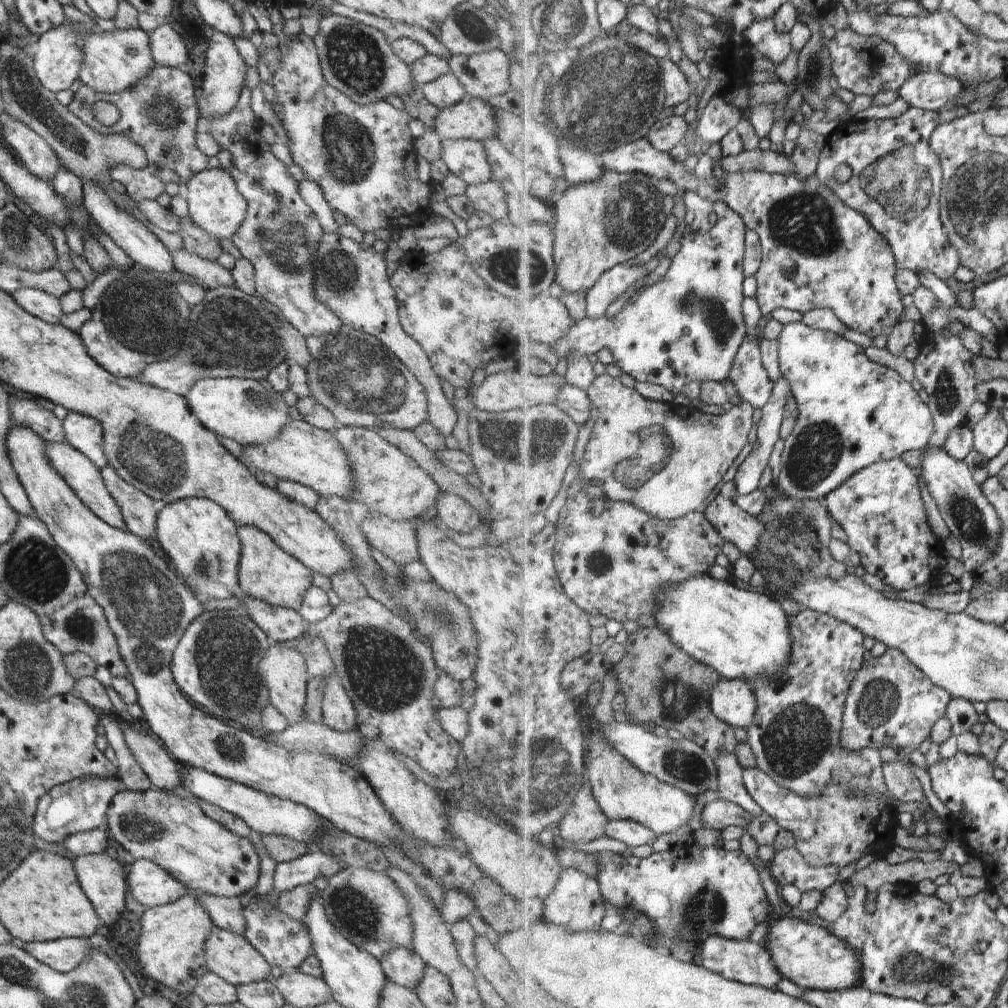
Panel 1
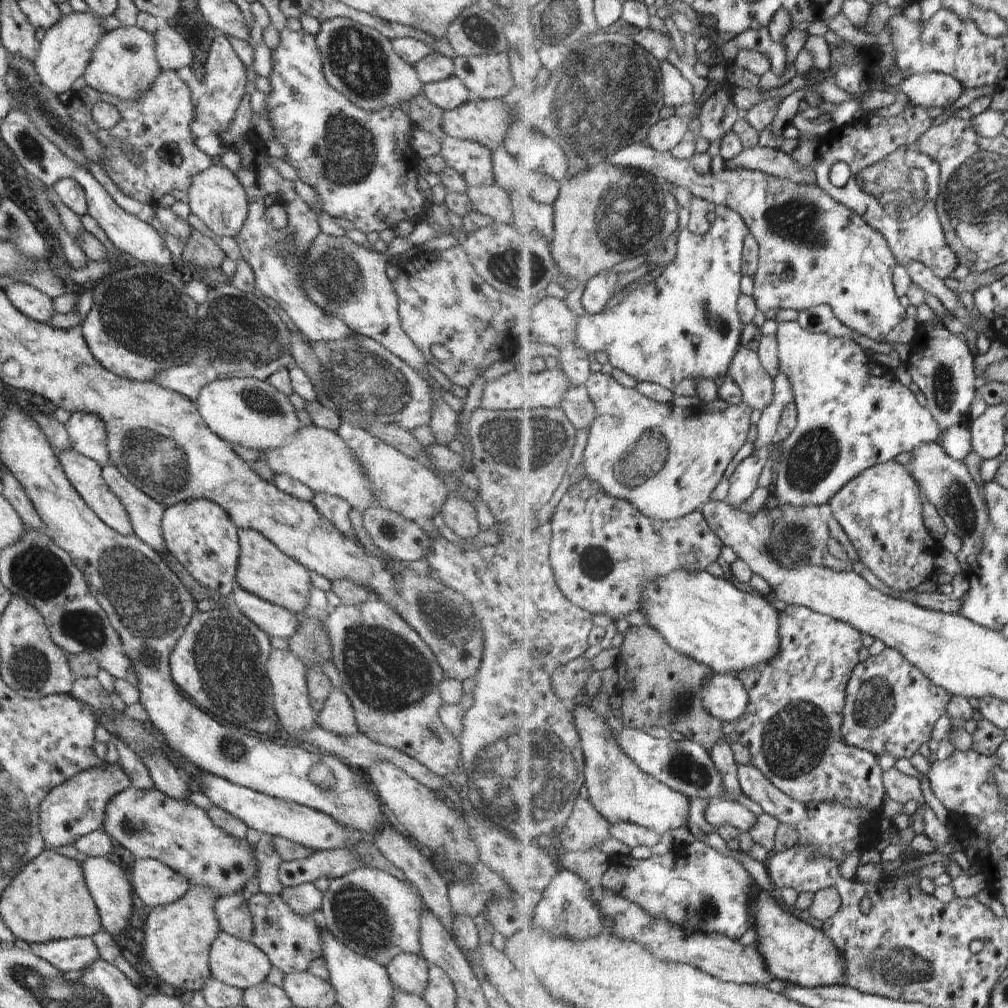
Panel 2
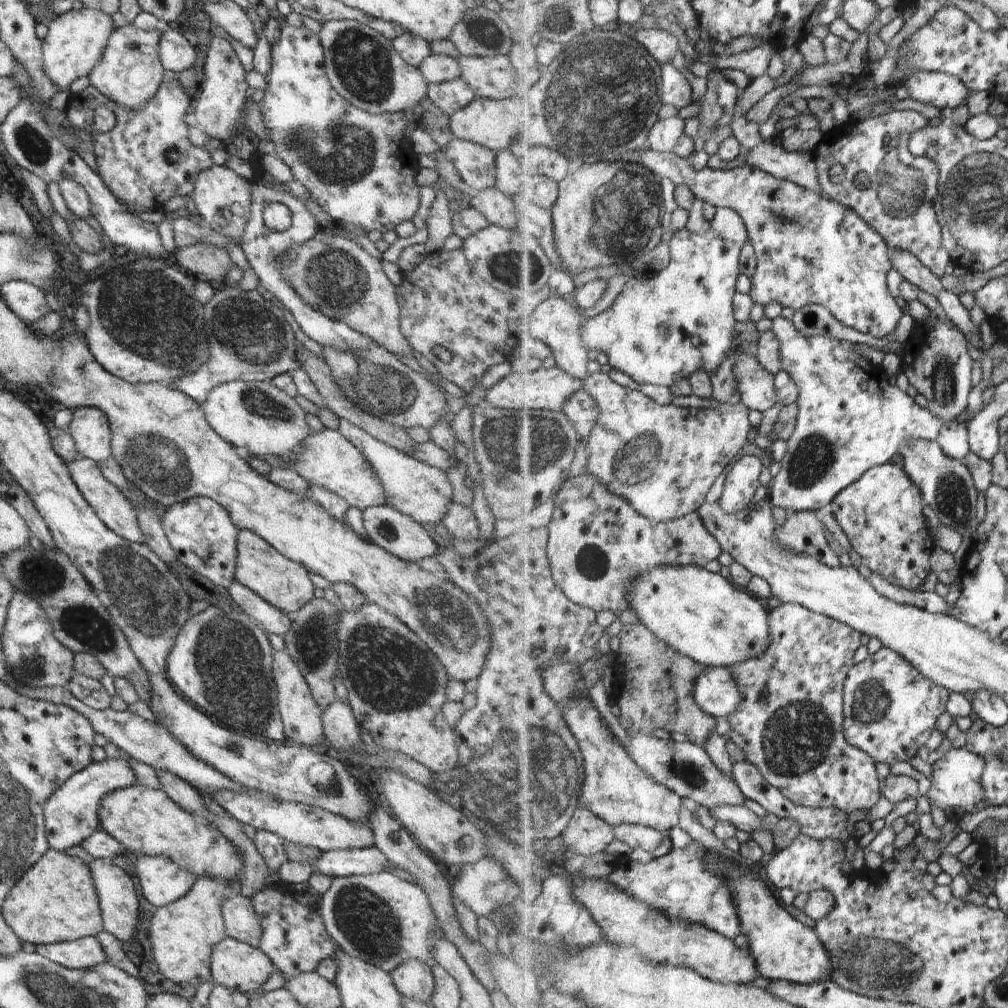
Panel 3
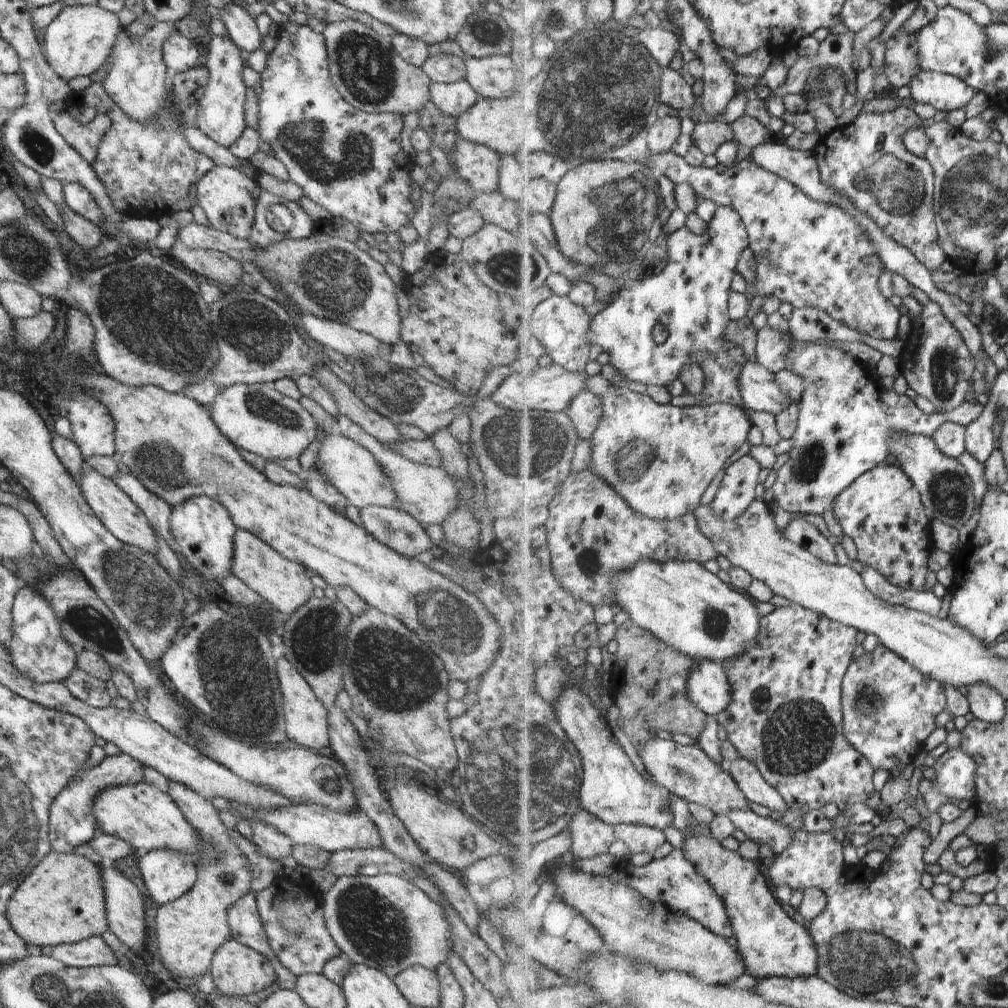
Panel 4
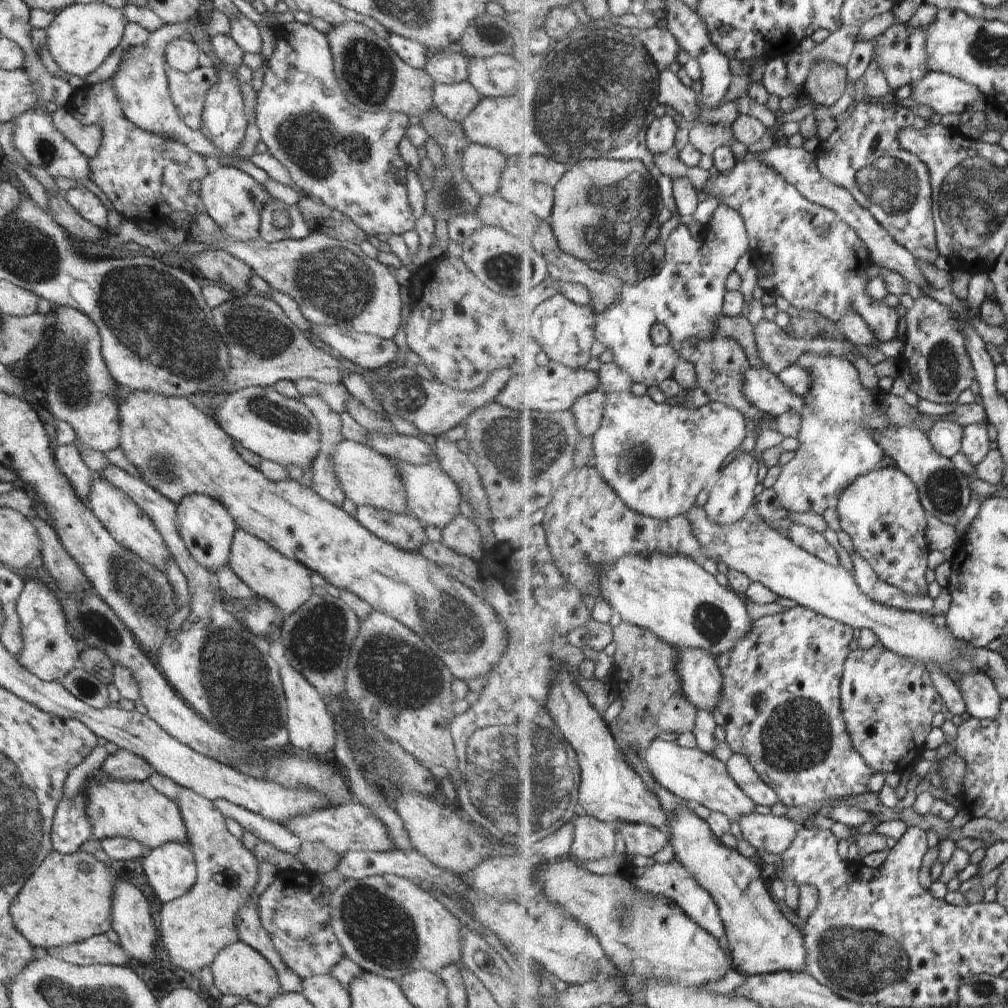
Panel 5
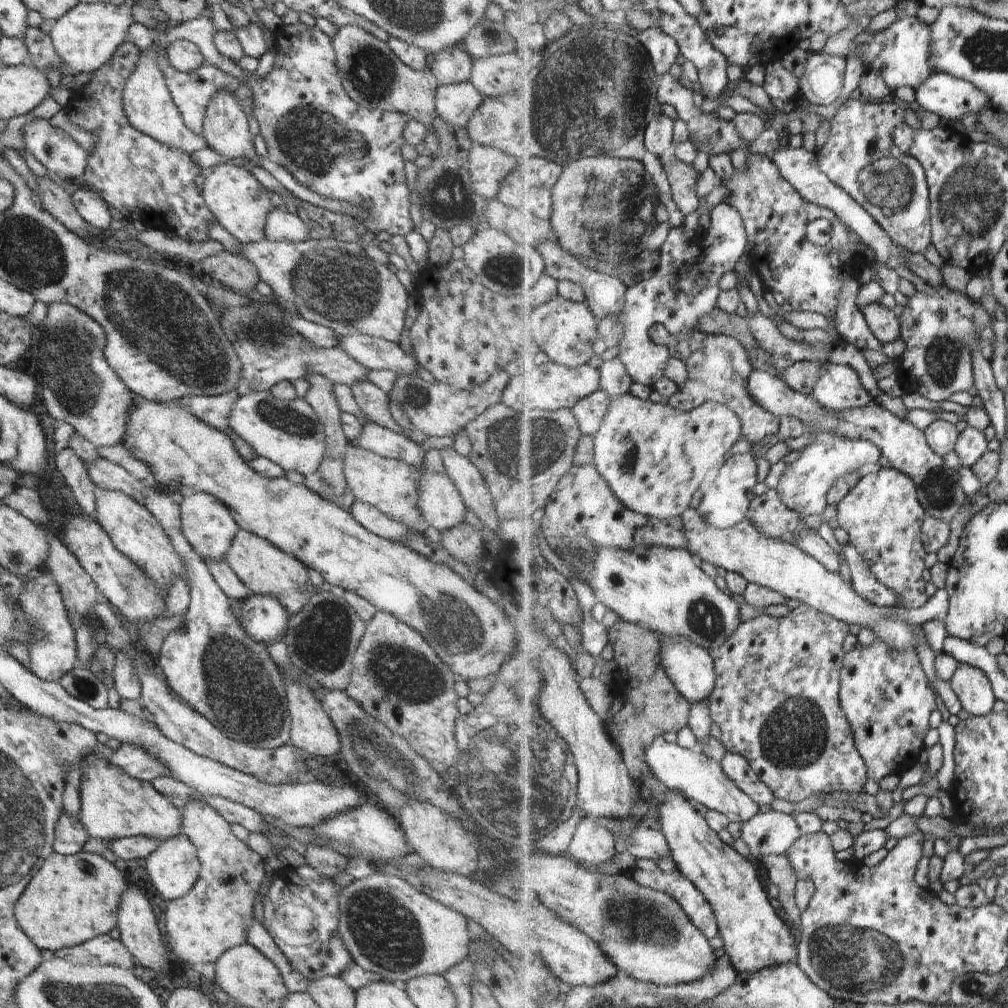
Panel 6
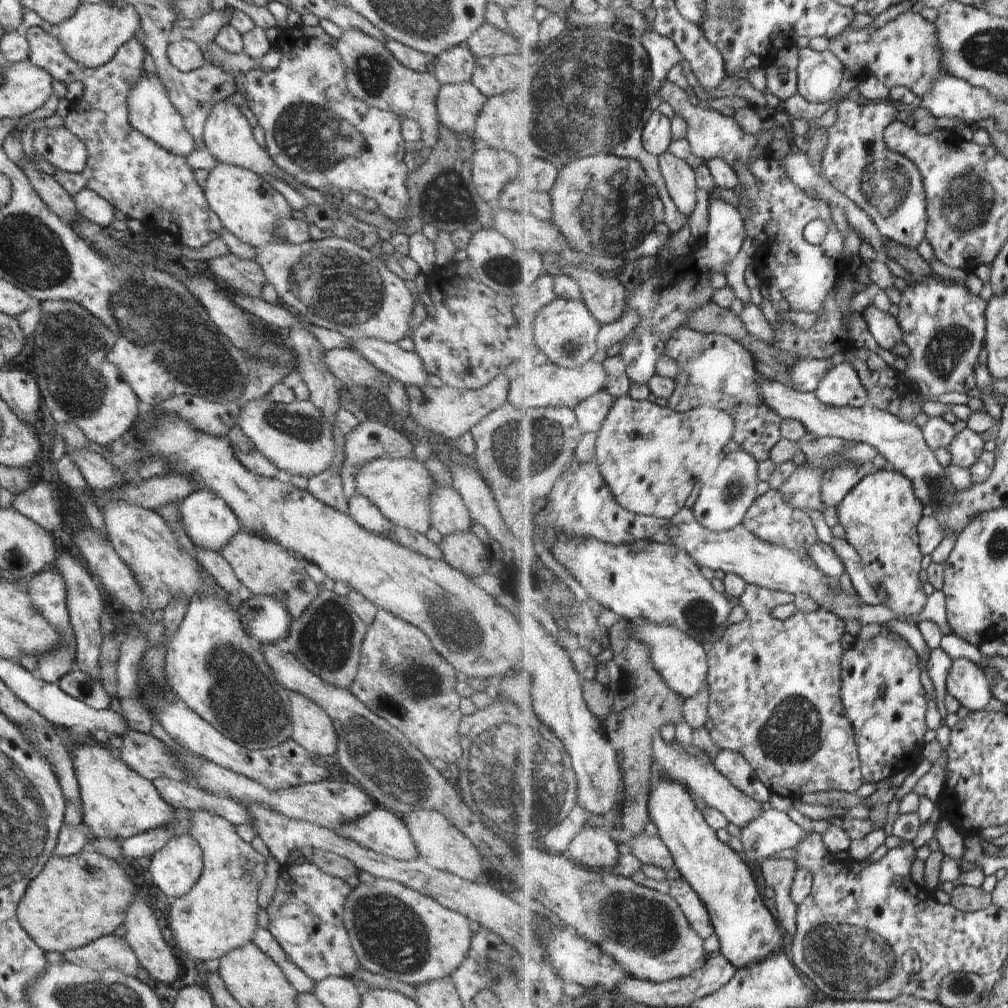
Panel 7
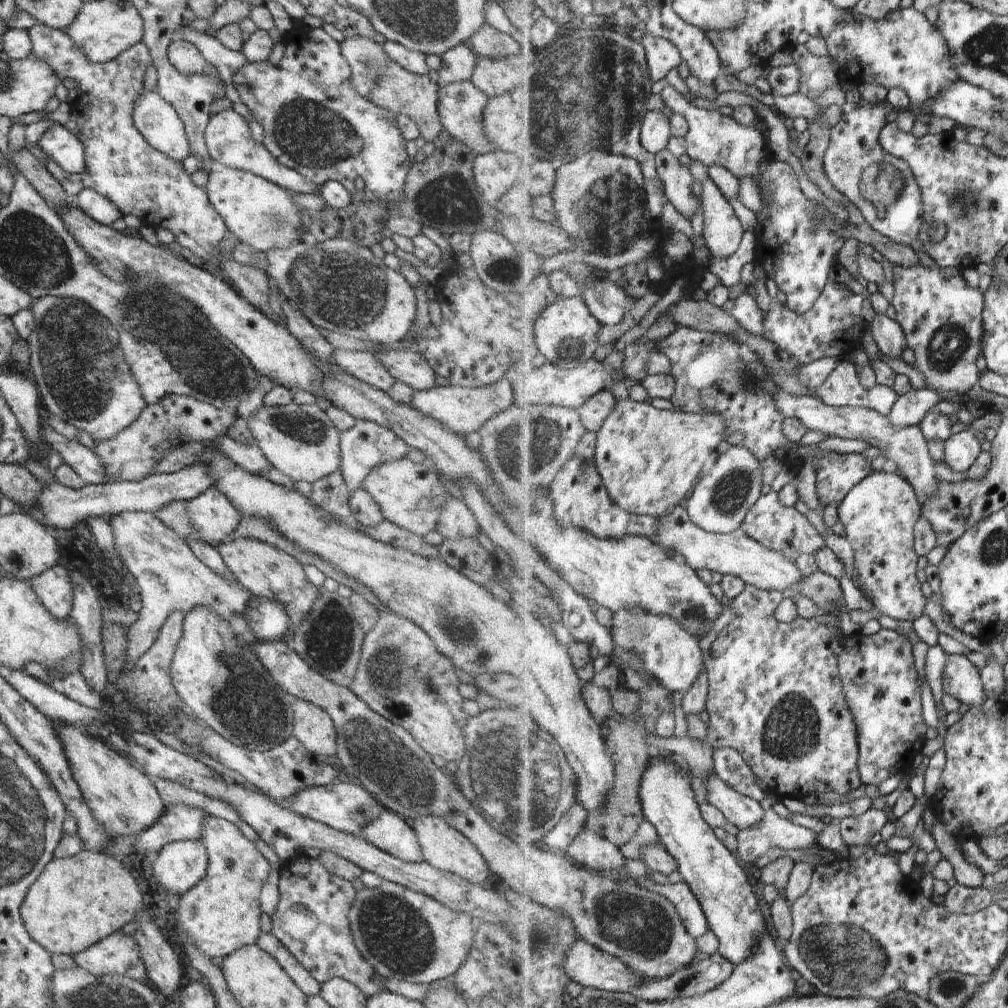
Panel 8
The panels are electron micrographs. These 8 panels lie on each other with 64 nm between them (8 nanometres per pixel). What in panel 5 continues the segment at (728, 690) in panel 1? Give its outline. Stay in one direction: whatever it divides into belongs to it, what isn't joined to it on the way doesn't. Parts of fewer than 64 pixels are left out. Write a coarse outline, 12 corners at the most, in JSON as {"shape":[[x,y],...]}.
{"shape":[[680,647],[685,695],[713,712],[725,683],[716,656]]}

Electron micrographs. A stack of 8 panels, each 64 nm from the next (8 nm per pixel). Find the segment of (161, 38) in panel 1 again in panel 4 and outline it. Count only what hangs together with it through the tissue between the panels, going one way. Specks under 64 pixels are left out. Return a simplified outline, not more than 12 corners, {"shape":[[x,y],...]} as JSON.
{"shape":[[174,30],[163,44],[167,68],[183,73],[200,54],[191,40]]}

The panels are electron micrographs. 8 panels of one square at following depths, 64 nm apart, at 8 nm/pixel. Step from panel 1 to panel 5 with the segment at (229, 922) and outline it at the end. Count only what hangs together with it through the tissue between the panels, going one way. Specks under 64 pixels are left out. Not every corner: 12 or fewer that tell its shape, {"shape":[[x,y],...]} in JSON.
{"shape":[[251,898],[235,923],[239,940],[265,956],[284,992],[301,993],[302,979],[284,964]]}

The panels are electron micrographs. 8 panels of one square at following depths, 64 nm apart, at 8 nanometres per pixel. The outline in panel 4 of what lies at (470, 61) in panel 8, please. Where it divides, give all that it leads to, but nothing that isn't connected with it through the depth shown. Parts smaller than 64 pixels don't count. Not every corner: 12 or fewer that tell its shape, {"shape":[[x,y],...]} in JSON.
{"shape":[[430,55],[422,70],[431,81],[455,83],[466,76],[463,59]]}

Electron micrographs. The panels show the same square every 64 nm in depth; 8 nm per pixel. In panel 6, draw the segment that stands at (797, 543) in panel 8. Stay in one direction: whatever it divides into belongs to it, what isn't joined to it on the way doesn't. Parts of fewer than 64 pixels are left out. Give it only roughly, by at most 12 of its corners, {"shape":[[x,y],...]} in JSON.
{"shape":[[777,489],[757,496],[748,516],[767,537],[796,546],[808,527]]}

